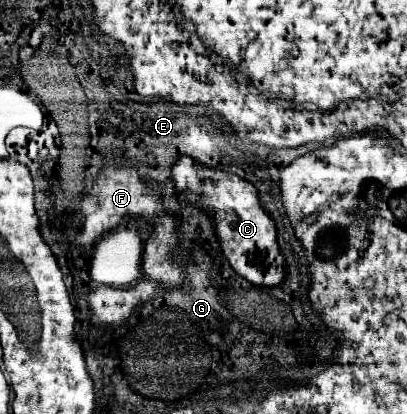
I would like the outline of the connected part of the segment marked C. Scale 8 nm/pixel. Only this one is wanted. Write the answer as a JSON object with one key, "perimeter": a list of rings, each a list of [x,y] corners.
{"perimeter":[[[181,157],[175,163],[171,177],[175,179],[175,185],[181,191],[181,199],[199,203],[201,209],[207,209],[215,215],[221,249],[229,259],[231,267],[241,277],[245,277],[253,285],[265,287],[277,287],[285,283],[287,269],[285,257],[277,245],[275,221],[261,205],[259,191],[249,181],[231,173],[213,171],[203,165],[197,165],[191,157]]]}

